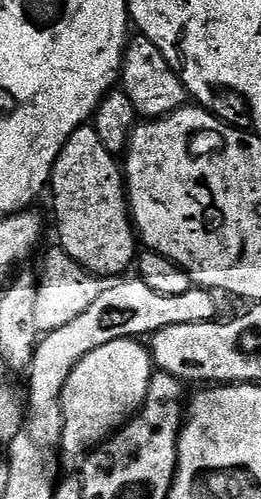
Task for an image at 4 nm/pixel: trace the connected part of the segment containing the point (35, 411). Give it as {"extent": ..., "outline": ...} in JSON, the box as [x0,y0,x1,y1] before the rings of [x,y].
{"extent":[27,277,218,416],"outline":[[[140,277],[129,278],[110,282],[113,283],[110,287],[102,286],[94,304],[83,313],[79,313],[75,321],[67,321],[67,325],[40,336],[33,351],[33,361],[27,368],[27,411],[30,416],[49,415],[52,411],[54,414],[61,397],[61,386],[67,381],[71,369],[75,369],[75,365],[79,365],[79,361],[83,361],[87,353],[99,349],[99,345],[107,345],[107,341],[148,337],[167,325],[212,323],[218,318],[218,296],[212,290],[193,285],[187,293],[167,297],[163,293],[155,293],[155,289],[150,289],[148,285],[143,285]]]}

